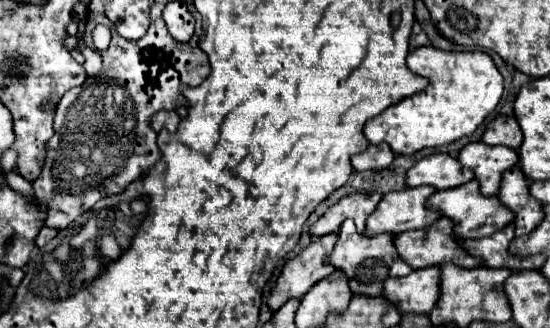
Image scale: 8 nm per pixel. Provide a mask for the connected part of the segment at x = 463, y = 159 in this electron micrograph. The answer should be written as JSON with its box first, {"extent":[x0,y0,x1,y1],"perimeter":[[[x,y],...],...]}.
{"extent":[459,142,517,196],"perimeter":[[[473,142],[461,150],[459,162],[475,172],[475,178],[481,184],[481,194],[495,196],[501,186],[501,172],[507,172],[517,164],[517,150]]]}

